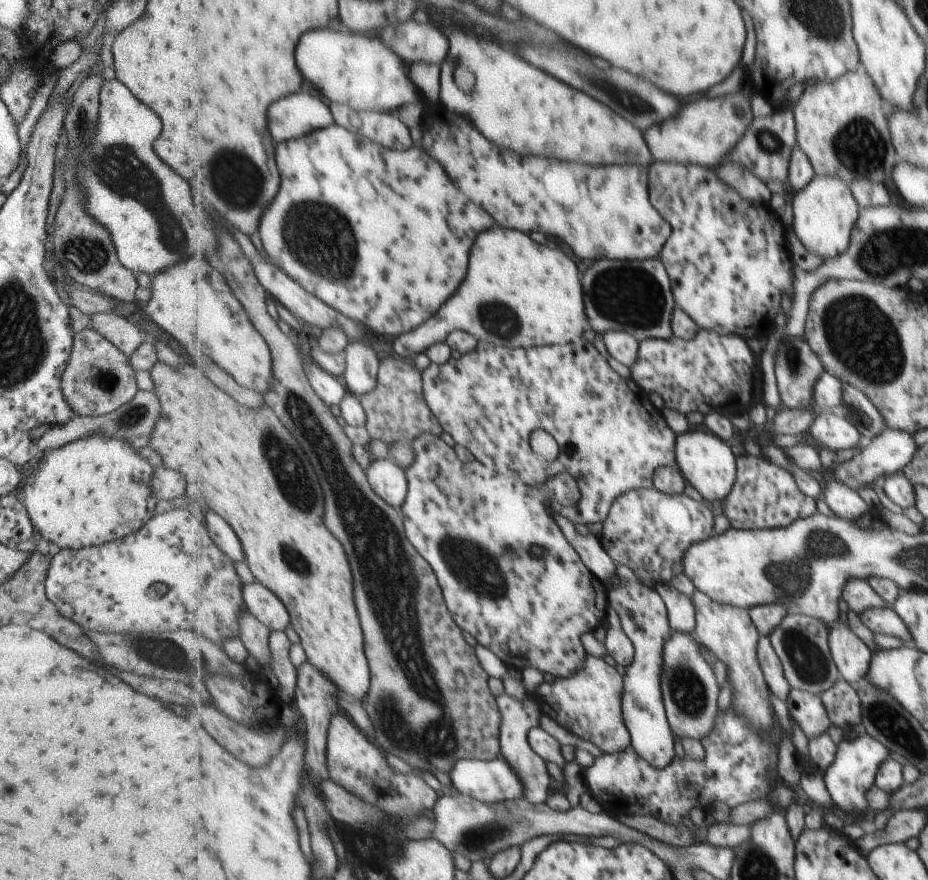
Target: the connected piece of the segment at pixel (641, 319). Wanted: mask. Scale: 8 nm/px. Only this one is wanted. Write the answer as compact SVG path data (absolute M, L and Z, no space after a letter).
M597 260L583 278L585 306L591 328L600 334L593 344L603 350L601 337L609 331L625 331L640 342L649 339L669 340L675 336L672 327L676 298L673 296L671 280L665 264L655 260Z

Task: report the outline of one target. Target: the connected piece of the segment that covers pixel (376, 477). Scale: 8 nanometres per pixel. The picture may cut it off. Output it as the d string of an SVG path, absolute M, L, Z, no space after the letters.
M378 458L371 463L367 473L373 490L401 510L408 498L408 476L404 468L389 458Z

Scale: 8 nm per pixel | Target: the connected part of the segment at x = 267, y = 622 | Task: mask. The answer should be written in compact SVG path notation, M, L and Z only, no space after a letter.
M257 580L244 587L244 603L253 616L271 631L287 630L291 624L292 618L285 603Z

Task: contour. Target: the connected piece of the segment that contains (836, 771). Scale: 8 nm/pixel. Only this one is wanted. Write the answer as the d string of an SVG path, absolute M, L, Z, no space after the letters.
M854 734L848 735L850 735L850 738L841 740L836 759L830 768L824 772L824 777L829 792L834 798L834 802L845 813L857 819L858 815L865 813L868 808L871 810L866 801L866 792L874 784L874 776L879 764L889 756L888 750L869 735L865 734L861 737L855 736Z

